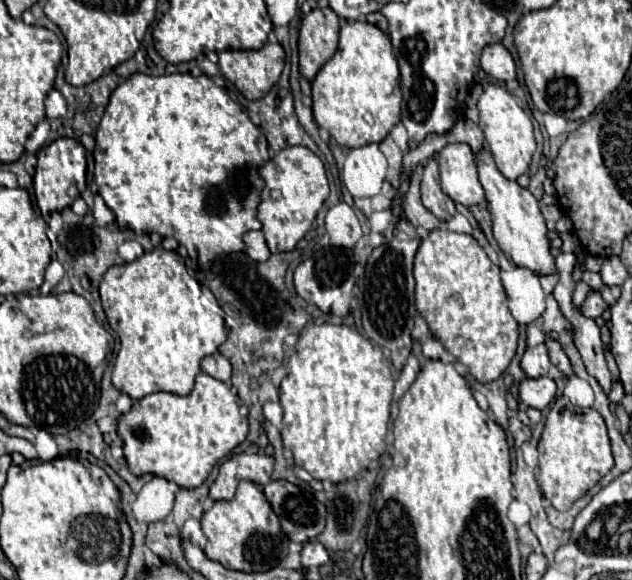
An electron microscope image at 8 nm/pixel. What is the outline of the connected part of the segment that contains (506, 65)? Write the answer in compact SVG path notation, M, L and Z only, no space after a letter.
M490 44L484 48L480 62L482 70L500 82L510 82L516 78L516 64L502 44Z

